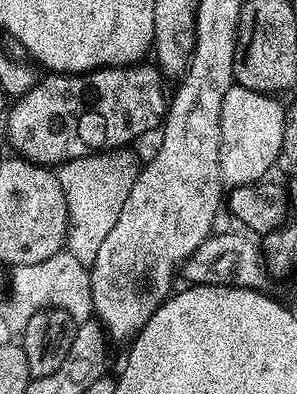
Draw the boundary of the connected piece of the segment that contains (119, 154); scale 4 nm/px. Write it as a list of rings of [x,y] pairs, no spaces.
[[[129,149],[110,150],[108,153],[98,153],[64,162],[56,168],[55,174],[63,189],[63,197],[67,203],[69,231],[65,235],[65,247],[75,257],[76,261],[92,265],[99,253],[99,245],[103,245],[107,233],[111,233],[115,221],[119,221],[119,212],[123,209],[123,201],[127,201],[127,193],[131,193],[133,183],[139,170],[137,159]]]

